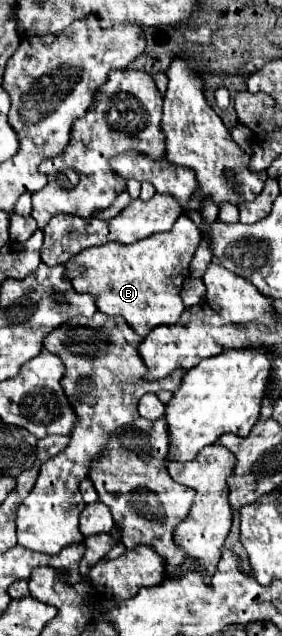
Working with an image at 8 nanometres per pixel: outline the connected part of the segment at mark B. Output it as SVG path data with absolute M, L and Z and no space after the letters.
M181 214L169 232L153 234L151 238L139 240L139 242L129 244L129 246L111 242L105 246L95 246L95 248L83 250L81 254L77 254L75 258L71 258L65 264L67 266L67 278L71 280L75 290L87 292L95 298L99 312L109 314L109 316L123 316L127 320L127 324L139 336L147 336L149 330L155 326L175 324L179 320L181 312L185 310L179 292L181 292L183 280L189 276L189 262L191 262L199 244L201 244L201 230L187 216Z

